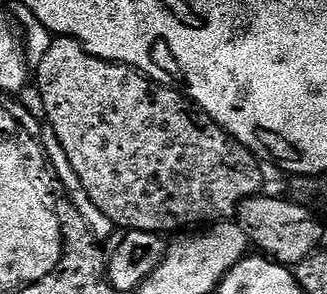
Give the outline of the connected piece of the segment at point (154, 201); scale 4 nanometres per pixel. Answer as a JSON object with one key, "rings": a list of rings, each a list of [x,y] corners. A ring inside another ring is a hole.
{"rings":[[[70,37],[52,38],[48,52],[37,62],[37,69],[39,99],[47,114],[46,122],[57,133],[57,141],[61,141],[65,157],[69,157],[73,173],[77,173],[85,193],[89,193],[89,201],[116,228],[168,233],[227,221],[243,202],[264,190],[260,156],[237,142],[182,90],[155,83],[125,63],[99,59],[88,53],[78,39]]]}

